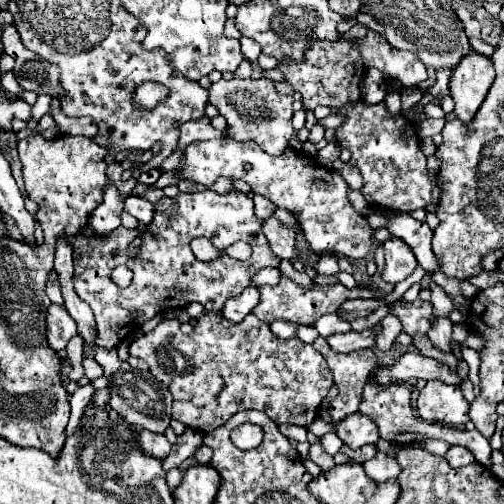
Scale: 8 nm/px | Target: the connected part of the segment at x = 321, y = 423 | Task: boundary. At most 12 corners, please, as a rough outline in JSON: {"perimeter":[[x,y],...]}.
{"perimeter":[[321,419],[309,425],[309,431],[317,437],[335,433],[335,425]]}

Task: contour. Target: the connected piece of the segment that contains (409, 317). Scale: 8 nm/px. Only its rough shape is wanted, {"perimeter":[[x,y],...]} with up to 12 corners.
{"perimeter":[[421,299],[391,307],[409,335],[427,333],[435,321],[433,305]]}

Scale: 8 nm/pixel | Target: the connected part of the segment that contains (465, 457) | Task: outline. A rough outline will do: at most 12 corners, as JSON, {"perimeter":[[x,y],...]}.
{"perimeter":[[451,447],[445,459],[451,467],[475,461],[467,447]]}

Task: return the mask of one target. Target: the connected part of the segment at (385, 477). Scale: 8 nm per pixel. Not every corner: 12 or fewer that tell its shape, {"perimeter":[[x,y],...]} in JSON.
{"perimeter":[[377,453],[363,469],[375,483],[399,479],[401,467],[391,455]]}

